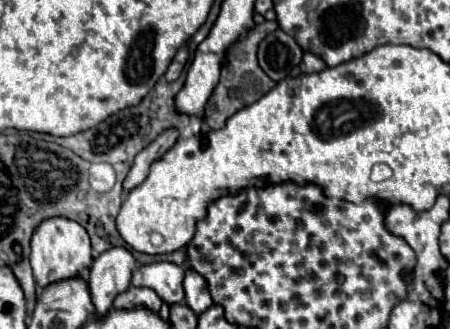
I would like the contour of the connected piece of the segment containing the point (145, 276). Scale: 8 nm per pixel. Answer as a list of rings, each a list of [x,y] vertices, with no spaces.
[[[151,263],[151,265],[139,265],[133,273],[133,285],[135,287],[149,287],[153,289],[161,301],[167,305],[183,303],[183,277],[185,269],[177,267],[173,263]]]

